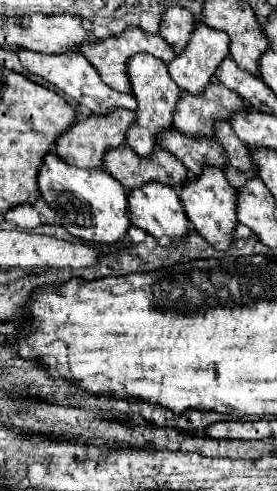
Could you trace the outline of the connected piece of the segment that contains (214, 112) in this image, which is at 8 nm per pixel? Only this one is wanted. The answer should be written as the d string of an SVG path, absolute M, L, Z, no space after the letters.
M210 83L202 95L182 93L174 111L174 127L186 131L186 135L214 137L214 119L226 119L234 113L248 111L248 105L240 95L220 83Z

